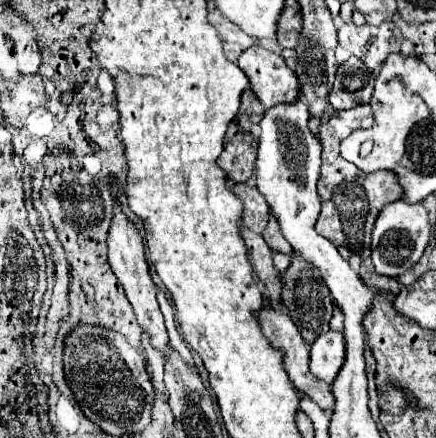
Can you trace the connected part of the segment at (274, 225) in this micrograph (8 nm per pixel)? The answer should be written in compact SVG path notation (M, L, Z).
M271 209L269 221L266 229L263 231L263 238L271 249L283 254L290 254L293 249L281 234L277 219L274 217Z

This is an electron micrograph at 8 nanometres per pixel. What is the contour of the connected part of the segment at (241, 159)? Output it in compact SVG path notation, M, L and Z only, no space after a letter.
M236 133L218 157L218 165L228 173L230 181L246 183L254 173L252 159L256 161L256 149L258 139L252 133Z

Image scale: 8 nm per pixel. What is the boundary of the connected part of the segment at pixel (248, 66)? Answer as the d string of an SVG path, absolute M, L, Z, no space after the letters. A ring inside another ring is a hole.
M250 47L238 59L240 69L250 79L256 97L270 109L280 103L296 103L300 97L300 85L296 73L286 65L286 61L264 49Z

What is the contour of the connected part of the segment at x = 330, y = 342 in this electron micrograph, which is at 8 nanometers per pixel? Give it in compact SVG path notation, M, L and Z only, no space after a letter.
M330 329L312 343L310 371L318 379L332 385L342 365L344 365L344 333Z

